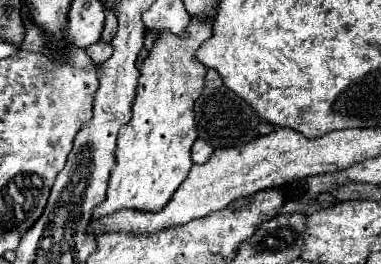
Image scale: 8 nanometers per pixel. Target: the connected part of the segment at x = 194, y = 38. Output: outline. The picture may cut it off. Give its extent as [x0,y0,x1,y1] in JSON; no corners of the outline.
[91,19,211,221]

